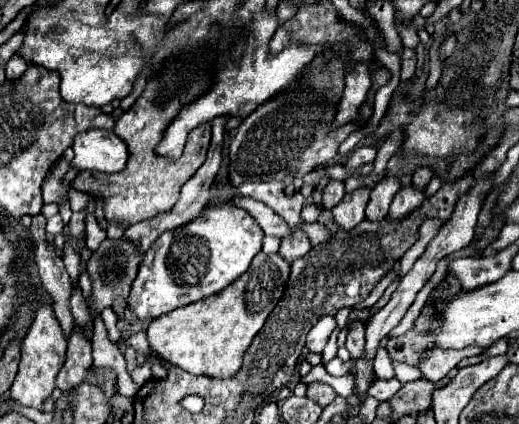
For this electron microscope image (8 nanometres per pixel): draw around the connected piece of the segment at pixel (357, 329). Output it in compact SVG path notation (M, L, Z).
M353 322L349 338L345 348L351 352L351 360L357 360L357 356L361 356L361 352L365 352L365 326L361 322Z

